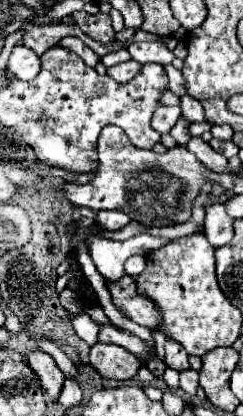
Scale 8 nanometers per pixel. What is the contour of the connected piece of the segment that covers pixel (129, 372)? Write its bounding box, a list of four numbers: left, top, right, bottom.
[89,343,141,381]

